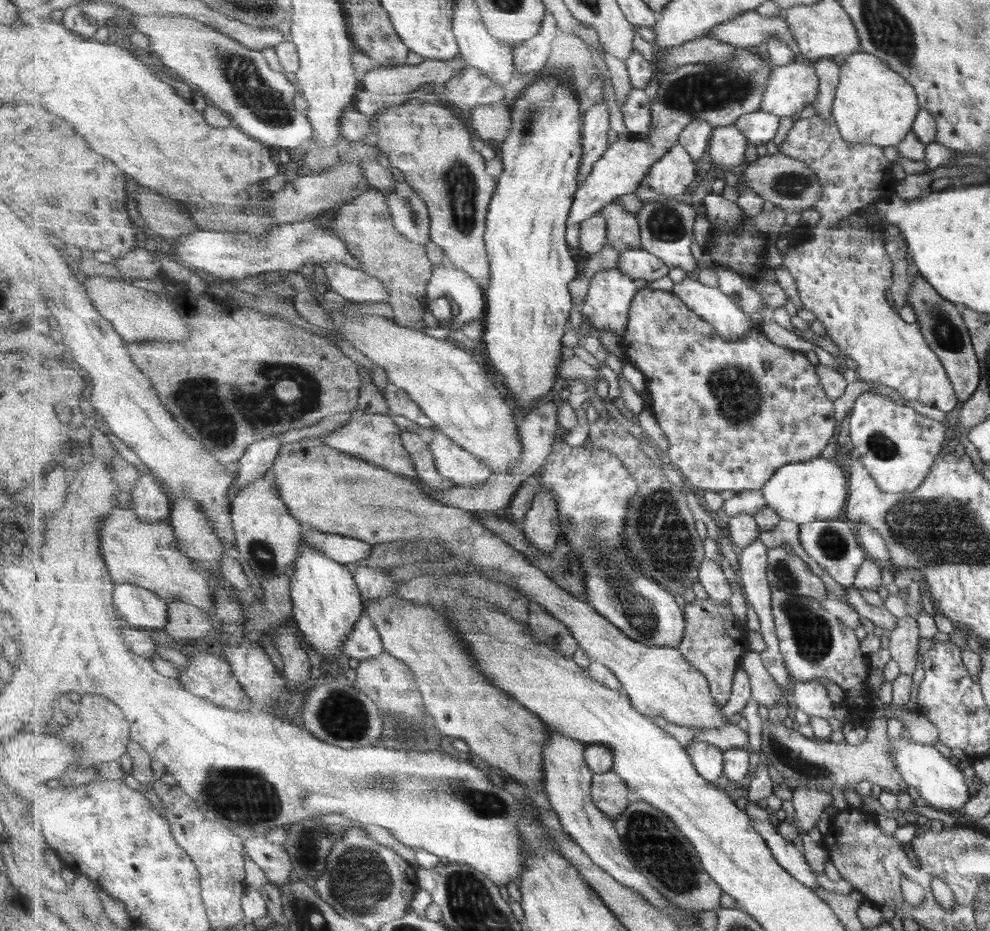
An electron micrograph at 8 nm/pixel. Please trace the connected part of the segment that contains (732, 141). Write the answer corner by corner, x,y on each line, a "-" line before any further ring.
735,126
714,127
708,152
715,163
733,168
745,161
748,138

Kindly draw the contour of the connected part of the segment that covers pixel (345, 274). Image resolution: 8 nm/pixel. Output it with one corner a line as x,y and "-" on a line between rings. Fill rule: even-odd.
326,262
322,268
330,288
355,303
391,304
391,292
381,279
367,274
363,269
351,268
342,262

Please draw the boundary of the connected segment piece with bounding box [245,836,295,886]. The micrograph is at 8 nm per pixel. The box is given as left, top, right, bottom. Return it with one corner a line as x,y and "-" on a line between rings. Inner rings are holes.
265,836
250,837
246,840
246,853
265,871
266,877
269,882
276,885
282,885
294,878
291,878
293,874
293,864
291,864
291,858
285,849
280,848
278,845
269,842

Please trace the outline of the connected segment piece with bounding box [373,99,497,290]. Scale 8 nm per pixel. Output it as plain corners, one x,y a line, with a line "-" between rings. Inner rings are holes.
422,99
390,106
377,114
373,121
378,137
376,146
387,156
390,165
404,175
414,192
425,202
430,212
432,242
445,251
447,261
470,274
484,290
492,281
492,265
485,244
489,204
497,189
497,180
488,174
487,158
472,143
472,131
451,108

